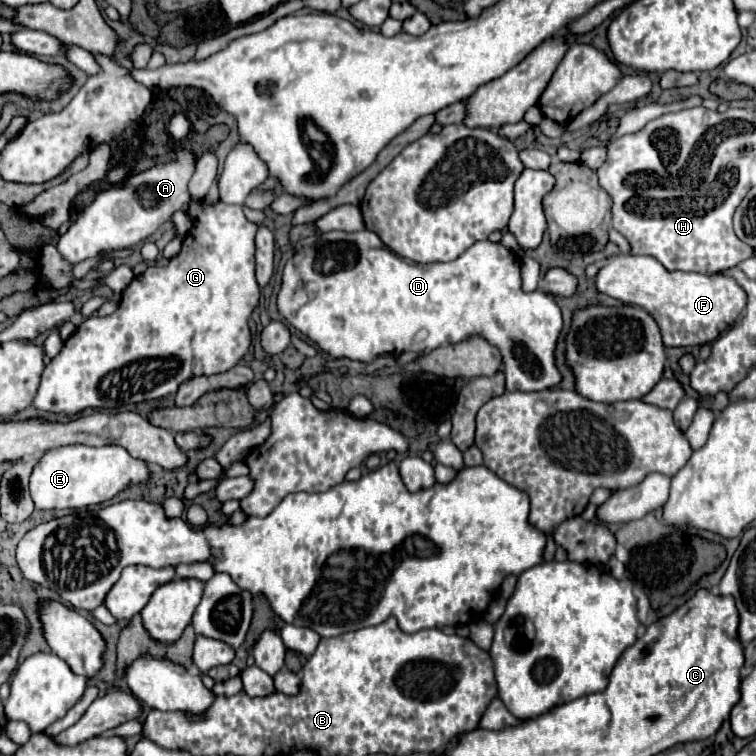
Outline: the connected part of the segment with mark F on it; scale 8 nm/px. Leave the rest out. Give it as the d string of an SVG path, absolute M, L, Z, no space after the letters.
M620 254L610 258L608 264L600 268L596 286L602 294L608 294L624 304L636 304L650 312L660 326L664 344L668 346L694 346L712 342L746 308L746 292L730 276L708 276L680 270L668 272L658 260L646 256Z

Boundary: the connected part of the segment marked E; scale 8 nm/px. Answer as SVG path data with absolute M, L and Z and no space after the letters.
M62 446L48 450L40 458L30 476L30 494L38 510L86 508L116 498L130 484L144 484L148 480L148 464L132 458L122 446Z

